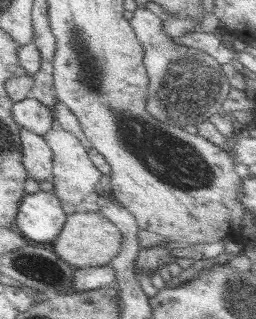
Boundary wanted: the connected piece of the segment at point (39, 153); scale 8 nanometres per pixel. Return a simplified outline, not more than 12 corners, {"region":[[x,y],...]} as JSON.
{"region":[[19,128],[21,163],[30,180],[49,179],[50,149]]}

